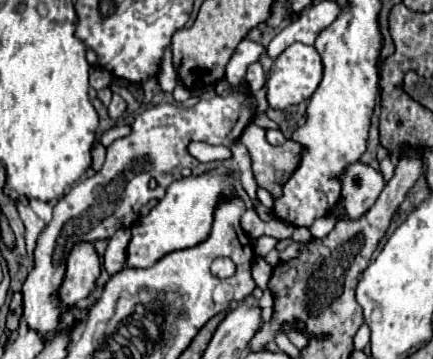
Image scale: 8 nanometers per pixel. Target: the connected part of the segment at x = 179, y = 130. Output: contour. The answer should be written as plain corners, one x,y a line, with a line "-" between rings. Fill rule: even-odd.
243,39
227,69
227,95
221,97
203,97
197,105
185,109
169,103
159,103
155,107
149,107
143,111
135,123
133,133
129,137
117,139
107,147
107,159
101,171
87,177
85,181
79,181
71,187
67,197
59,201
53,209
53,221
43,229
37,249
35,249
35,267
29,273
25,285
23,285
23,317
21,323
25,323
29,329
37,329
41,335
47,335
51,331
57,331
61,309
57,303
57,289
65,277
65,263
69,257
69,251
75,243
83,241
95,241
101,233
115,233
123,227
131,227
139,219
141,207
153,197
153,191
149,189
149,179
155,179
159,185
159,199
163,199
163,193
171,185
171,181
177,181
181,177
183,167
195,169
199,161
189,153
191,141
203,141
209,145
231,145
235,139
239,139
245,131
245,127
251,121
239,121
241,115
249,115
249,103
245,97
243,81
247,75
247,67
251,63
261,61
261,55
265,53
265,47
257,41

